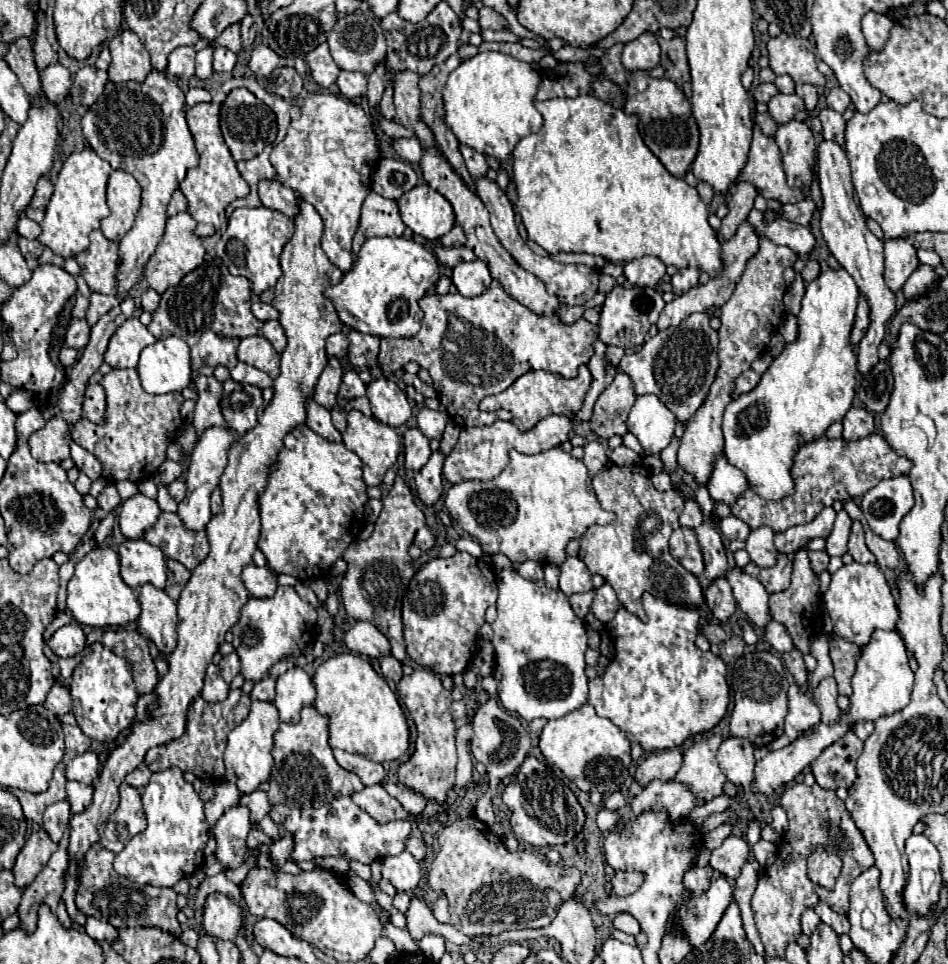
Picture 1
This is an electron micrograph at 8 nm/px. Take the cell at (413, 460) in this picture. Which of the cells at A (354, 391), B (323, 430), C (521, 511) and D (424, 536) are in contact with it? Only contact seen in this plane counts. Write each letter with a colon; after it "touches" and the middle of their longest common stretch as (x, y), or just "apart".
A: apart
B: apart
C: apart
D: apart

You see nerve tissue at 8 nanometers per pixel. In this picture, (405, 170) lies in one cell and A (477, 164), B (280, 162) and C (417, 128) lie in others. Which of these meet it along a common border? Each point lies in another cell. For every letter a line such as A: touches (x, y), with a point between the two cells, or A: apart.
A: apart
B: touches (371, 175)
C: apart

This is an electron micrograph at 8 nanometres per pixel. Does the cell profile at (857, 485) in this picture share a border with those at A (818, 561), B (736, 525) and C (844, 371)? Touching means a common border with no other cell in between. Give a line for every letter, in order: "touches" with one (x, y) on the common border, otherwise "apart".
A: apart
B: touches (742, 520)
C: touches (790, 473)

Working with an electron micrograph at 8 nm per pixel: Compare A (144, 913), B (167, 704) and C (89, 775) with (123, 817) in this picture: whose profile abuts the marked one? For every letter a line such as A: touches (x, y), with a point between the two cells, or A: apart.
A: touches (107, 848)
B: touches (111, 813)
C: apart

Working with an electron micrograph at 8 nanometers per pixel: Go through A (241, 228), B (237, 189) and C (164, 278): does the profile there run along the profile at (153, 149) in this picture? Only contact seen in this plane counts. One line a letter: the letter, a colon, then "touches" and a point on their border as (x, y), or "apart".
A: apart
B: touches (195, 148)
C: touches (155, 246)

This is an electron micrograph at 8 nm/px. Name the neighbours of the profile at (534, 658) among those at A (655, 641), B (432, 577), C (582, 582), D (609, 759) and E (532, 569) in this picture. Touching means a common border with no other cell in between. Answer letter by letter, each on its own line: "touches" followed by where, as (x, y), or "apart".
A: touches (588, 690)
B: touches (497, 587)
C: touches (563, 591)
D: touches (567, 714)
E: touches (527, 578)

